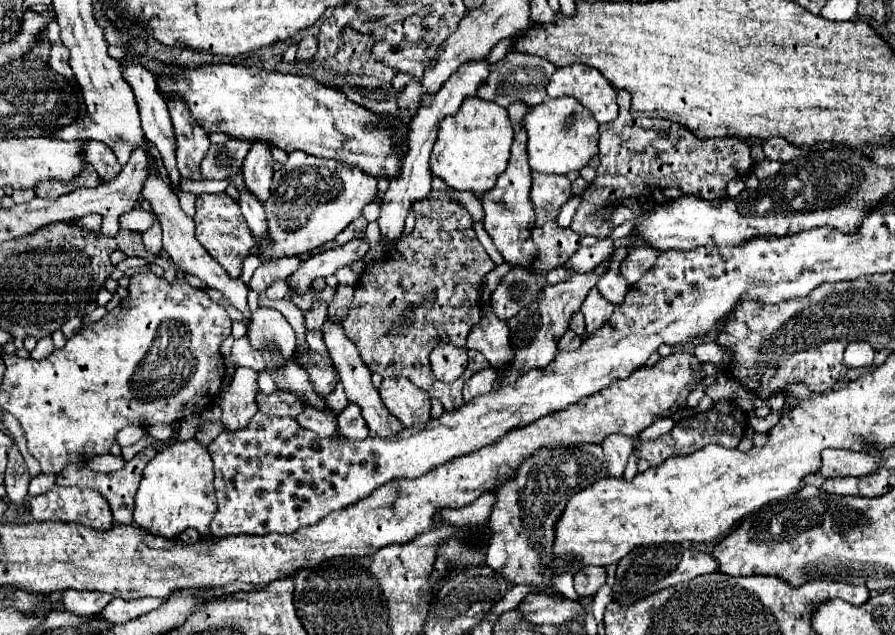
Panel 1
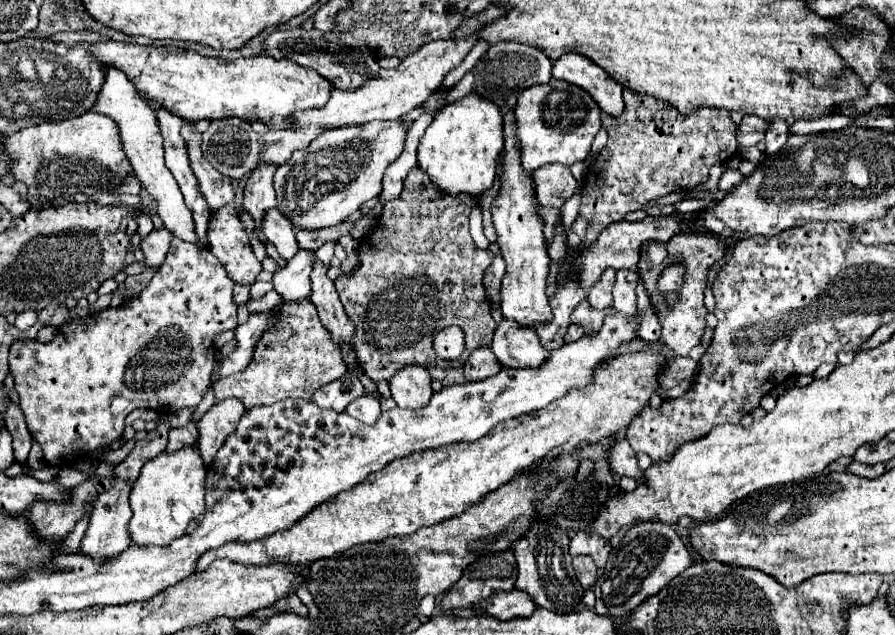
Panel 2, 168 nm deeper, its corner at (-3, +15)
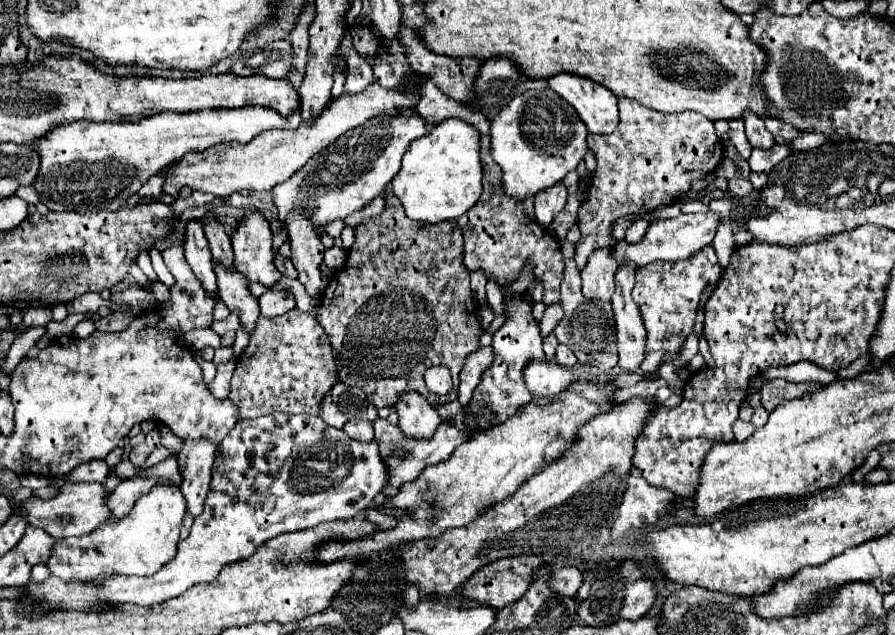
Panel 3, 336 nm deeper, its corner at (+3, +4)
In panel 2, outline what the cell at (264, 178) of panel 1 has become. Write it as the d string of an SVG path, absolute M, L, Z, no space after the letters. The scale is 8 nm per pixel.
M261 162L253 168L247 184L245 184L245 200L243 206L255 218L257 232L261 234L261 218L267 208L275 206L275 188L273 188L275 166L269 162Z

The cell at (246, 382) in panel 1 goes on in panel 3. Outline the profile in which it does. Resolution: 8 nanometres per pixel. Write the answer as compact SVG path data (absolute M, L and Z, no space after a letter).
M205 439L185 441L183 451L179 453L179 463L183 463L183 487L181 493L187 501L187 513L197 517L203 511L205 497L211 483L215 447Z

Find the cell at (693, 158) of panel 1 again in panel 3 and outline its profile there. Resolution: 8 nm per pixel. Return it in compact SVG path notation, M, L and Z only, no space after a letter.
M619 99L619 115L621 115L621 123L611 135L589 135L587 139L589 149L595 151L597 169L595 173L591 173L591 187L587 191L587 201L579 209L581 241L577 243L575 249L575 263L579 271L585 267L587 257L595 249L613 243L611 229L617 219L629 215L645 215L659 205L669 205L677 201L681 193L689 191L691 181L703 179L707 173L713 173L719 161L723 159L723 145L715 135L713 121L709 121L707 117L695 111L667 115L647 109L641 103L635 103L633 99Z

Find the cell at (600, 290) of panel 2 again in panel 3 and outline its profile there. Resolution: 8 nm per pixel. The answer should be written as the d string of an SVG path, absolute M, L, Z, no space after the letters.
M611 245L601 247L599 251L593 251L591 259L587 261L585 269L581 271L583 279L583 295L589 299L611 299L615 291L615 271L617 271L617 261L611 255Z

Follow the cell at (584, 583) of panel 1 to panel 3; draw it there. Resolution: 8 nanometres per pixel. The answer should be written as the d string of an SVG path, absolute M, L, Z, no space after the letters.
M567 565L567 567L561 567L561 569L557 569L557 571L553 573L553 577L551 577L551 581L549 581L549 587L551 587L555 593L559 593L561 597L571 597L571 599L575 599L581 583L583 583L581 571Z

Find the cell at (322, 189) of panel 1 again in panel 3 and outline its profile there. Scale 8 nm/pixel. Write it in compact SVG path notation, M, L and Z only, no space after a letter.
M397 109L397 117L379 117L367 121L363 127L355 127L345 133L345 139L337 139L321 153L311 157L307 165L285 183L273 187L273 203L279 217L285 219L291 207L317 207L313 213L315 225L327 225L335 219L343 219L357 209L369 205L383 193L385 185L399 171L403 151L407 151L411 139L427 135L425 121L417 111Z

